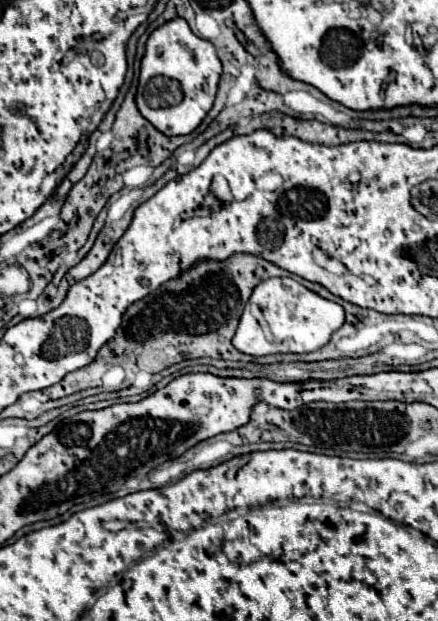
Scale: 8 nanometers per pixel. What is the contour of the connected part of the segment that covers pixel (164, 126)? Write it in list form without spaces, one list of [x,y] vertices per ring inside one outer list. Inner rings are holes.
[[[180,17],[172,19],[162,27],[158,27],[146,43],[138,95],[136,95],[138,109],[164,135],[170,137],[188,135],[204,121],[204,117],[212,109],[220,75],[222,75],[222,63],[216,55],[214,45],[206,39],[196,37],[184,19]],[[156,79],[158,79],[158,89],[156,89]],[[172,83],[178,83],[180,91],[176,91],[176,85]],[[162,87],[166,93],[160,91]]]

